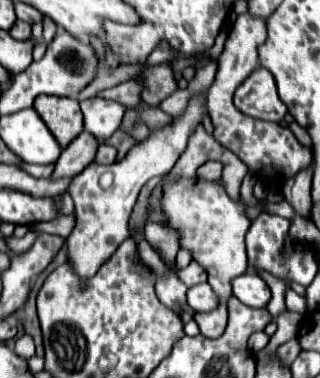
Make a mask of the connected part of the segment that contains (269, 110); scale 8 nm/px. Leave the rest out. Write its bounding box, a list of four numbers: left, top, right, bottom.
[234,67,288,121]

